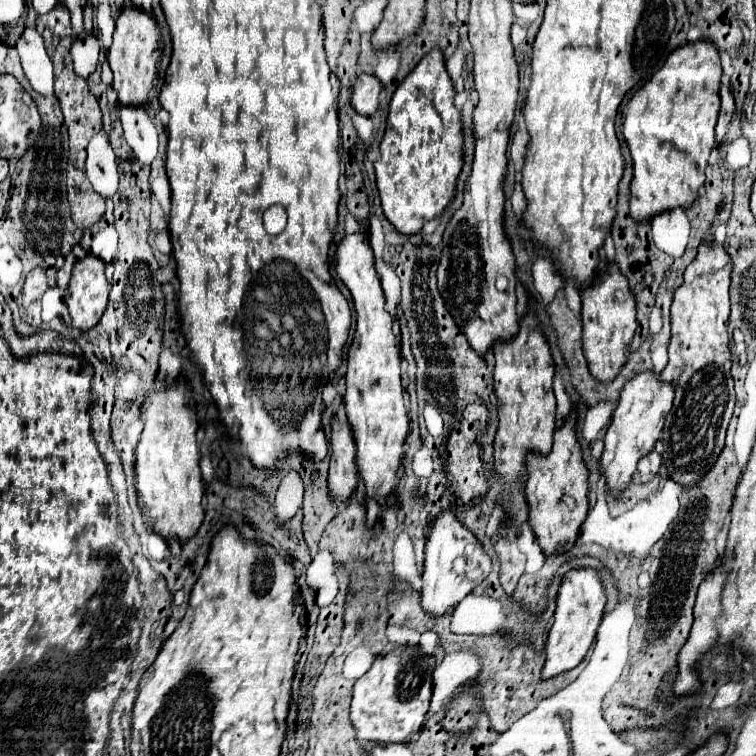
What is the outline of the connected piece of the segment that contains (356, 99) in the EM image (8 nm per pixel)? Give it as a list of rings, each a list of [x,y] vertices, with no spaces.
[[[358,74],[358,80],[352,84],[352,106],[362,116],[372,116],[378,110],[378,94],[380,94],[380,82],[376,76],[370,74]]]

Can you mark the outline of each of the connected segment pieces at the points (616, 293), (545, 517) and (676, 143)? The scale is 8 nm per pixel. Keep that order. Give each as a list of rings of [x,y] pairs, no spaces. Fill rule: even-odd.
[[[608,266],[594,286],[580,292],[582,294],[582,348],[590,368],[590,374],[600,382],[612,382],[626,364],[628,346],[636,332],[636,304],[628,288],[628,280],[618,272],[618,266]]]
[[[570,414],[562,428],[554,434],[554,446],[550,454],[528,454],[528,484],[526,496],[530,504],[530,528],[536,536],[538,546],[546,556],[558,554],[576,544],[582,522],[588,514],[588,484],[586,484],[586,464],[582,460],[582,450],[574,432],[574,416]]]
[[[688,42],[670,52],[664,66],[634,92],[622,108],[622,134],[634,160],[634,178],[630,184],[630,216],[636,222],[654,218],[660,212],[674,208],[690,208],[704,184],[708,156],[716,144],[714,126],[720,110],[720,54],[712,42]]]

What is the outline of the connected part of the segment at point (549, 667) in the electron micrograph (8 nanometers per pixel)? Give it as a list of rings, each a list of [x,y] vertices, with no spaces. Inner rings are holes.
[[[578,568],[564,576],[564,582],[558,592],[558,602],[556,602],[554,626],[548,632],[548,640],[544,646],[544,652],[546,652],[546,664],[542,668],[544,680],[576,668],[584,660],[586,652],[590,650],[596,638],[596,630],[602,620],[604,604],[606,604],[606,596],[604,596],[604,588],[602,588],[602,582],[596,570]]]

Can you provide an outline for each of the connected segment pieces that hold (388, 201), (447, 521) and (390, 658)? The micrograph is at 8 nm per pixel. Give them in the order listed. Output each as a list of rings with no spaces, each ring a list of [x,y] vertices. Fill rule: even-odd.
[[[434,48],[400,82],[400,86],[392,96],[390,112],[386,118],[386,130],[380,142],[380,158],[374,162],[374,170],[376,170],[376,186],[382,210],[386,218],[402,234],[420,232],[428,220],[442,214],[442,210],[448,206],[448,202],[456,192],[456,180],[464,164],[464,134],[462,134],[460,112],[454,106],[454,94],[456,94],[454,84],[446,72],[444,56],[440,48]]]
[[[452,510],[440,512],[436,522],[428,530],[426,540],[426,560],[420,592],[422,610],[430,618],[438,618],[452,612],[488,576],[488,572],[490,572],[490,556],[484,552],[476,536],[454,518]]]
[[[394,648],[382,658],[376,658],[372,668],[356,680],[354,684],[354,698],[350,708],[350,720],[356,730],[356,740],[360,742],[362,752],[370,752],[376,744],[408,744],[412,740],[412,734],[416,734],[422,728],[424,716],[430,706],[432,696],[432,670],[434,660],[424,658],[414,648]]]

